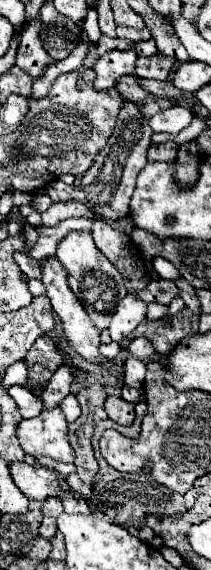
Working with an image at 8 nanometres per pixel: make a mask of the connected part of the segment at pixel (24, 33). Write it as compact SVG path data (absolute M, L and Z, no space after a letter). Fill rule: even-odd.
M39 16L27 22L23 28L17 30L19 48L17 48L17 66L25 72L29 72L33 78L39 78L43 72L43 66L51 64L51 56L43 50L43 44L39 40L41 22Z

